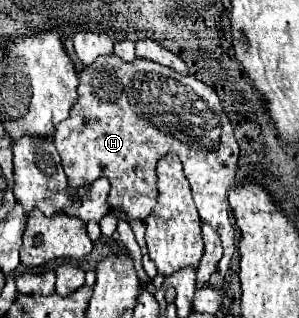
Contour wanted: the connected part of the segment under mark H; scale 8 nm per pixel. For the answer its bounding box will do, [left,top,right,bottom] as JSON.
[55,56,239,278]

